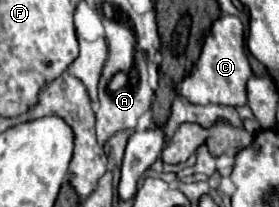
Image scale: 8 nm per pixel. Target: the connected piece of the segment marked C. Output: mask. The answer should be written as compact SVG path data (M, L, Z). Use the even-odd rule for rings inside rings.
M222 16L218 18L210 34L204 40L202 54L196 62L196 70L178 84L176 92L186 100L186 102L196 102L196 104L224 104L224 106L242 106L246 104L246 82L252 76L252 68L248 62L248 56L244 52L244 26L238 16Z

